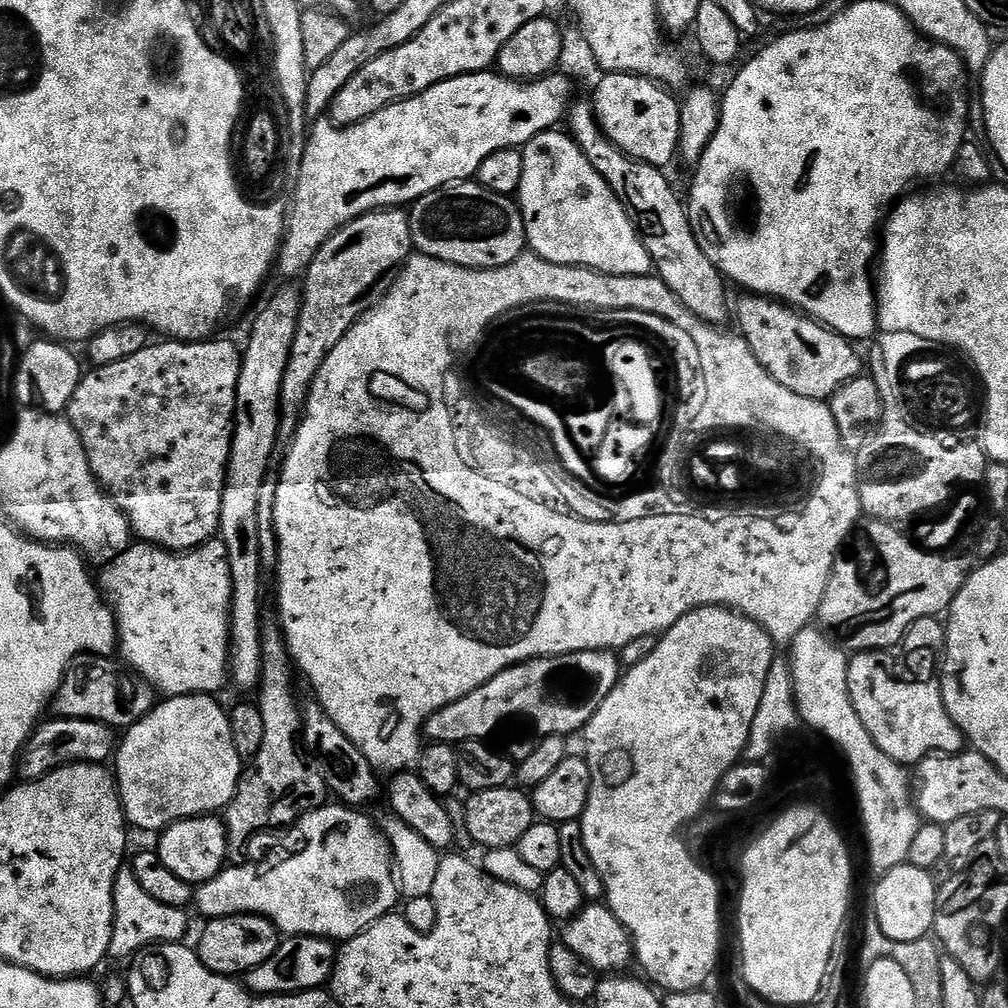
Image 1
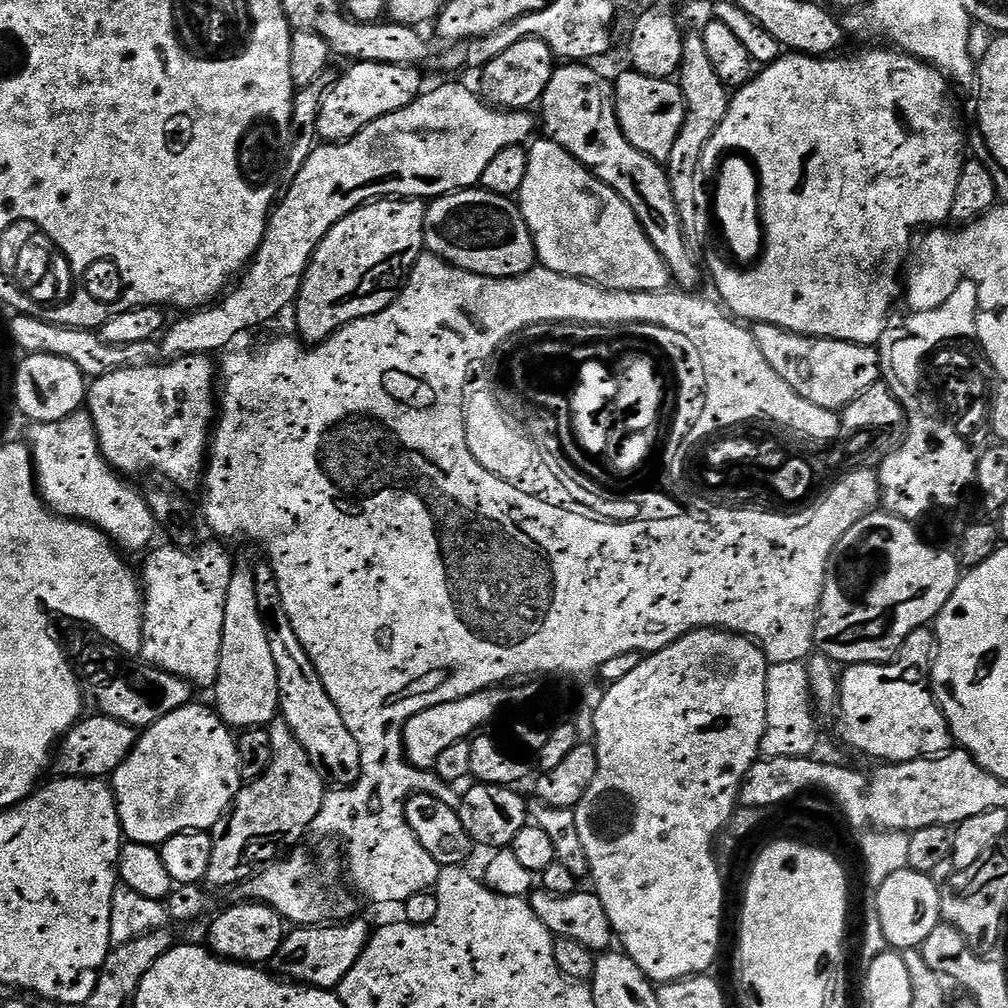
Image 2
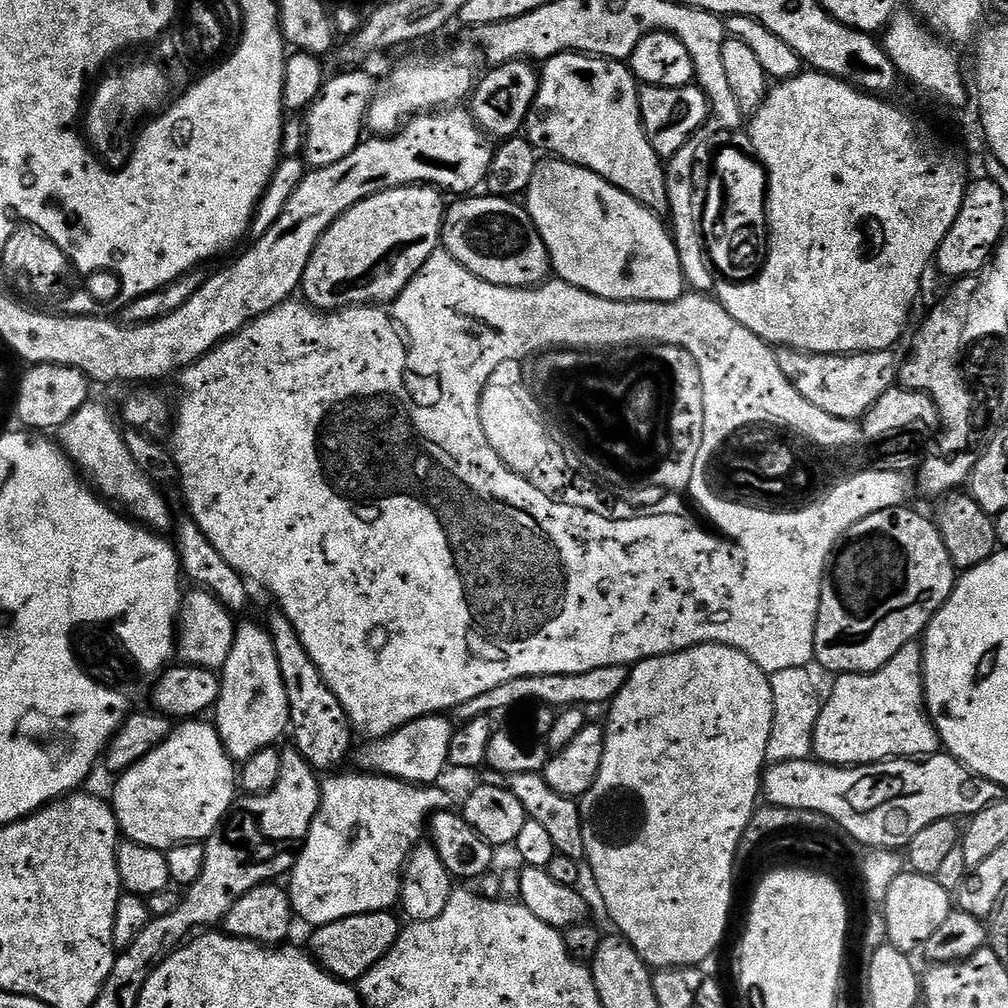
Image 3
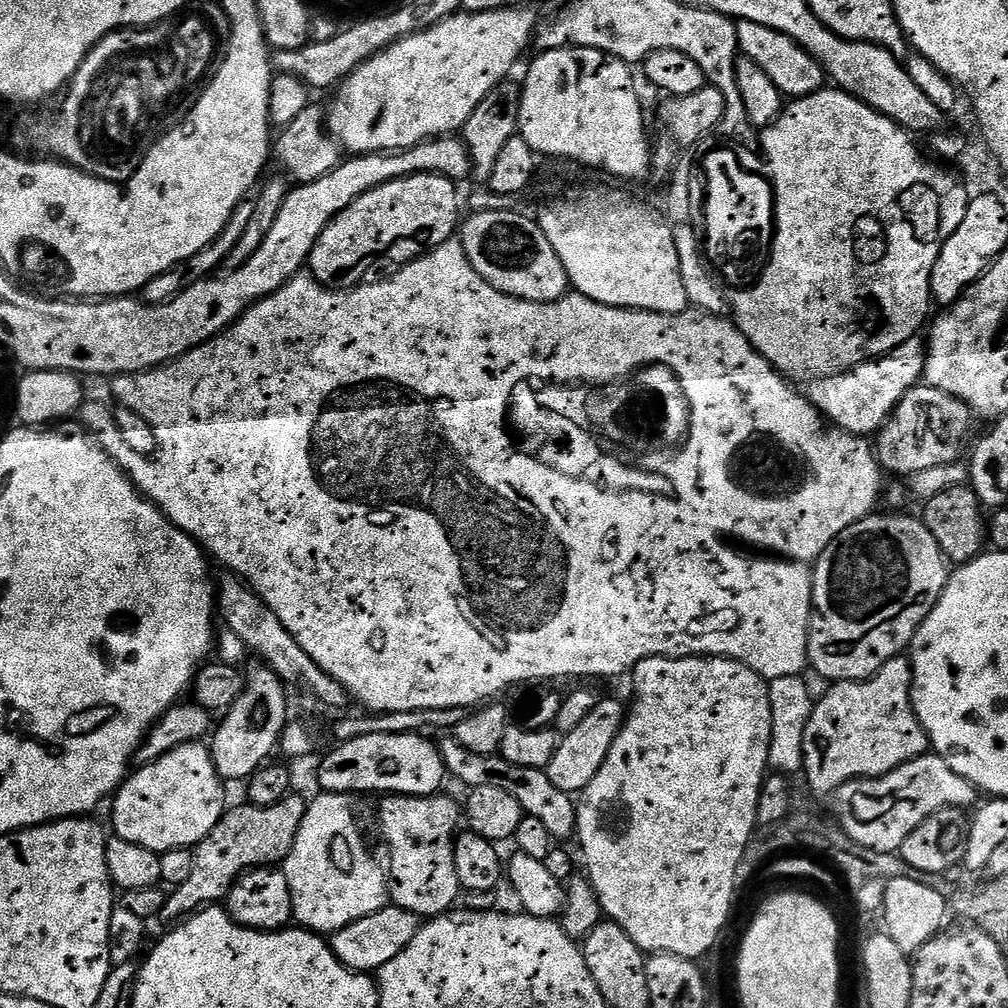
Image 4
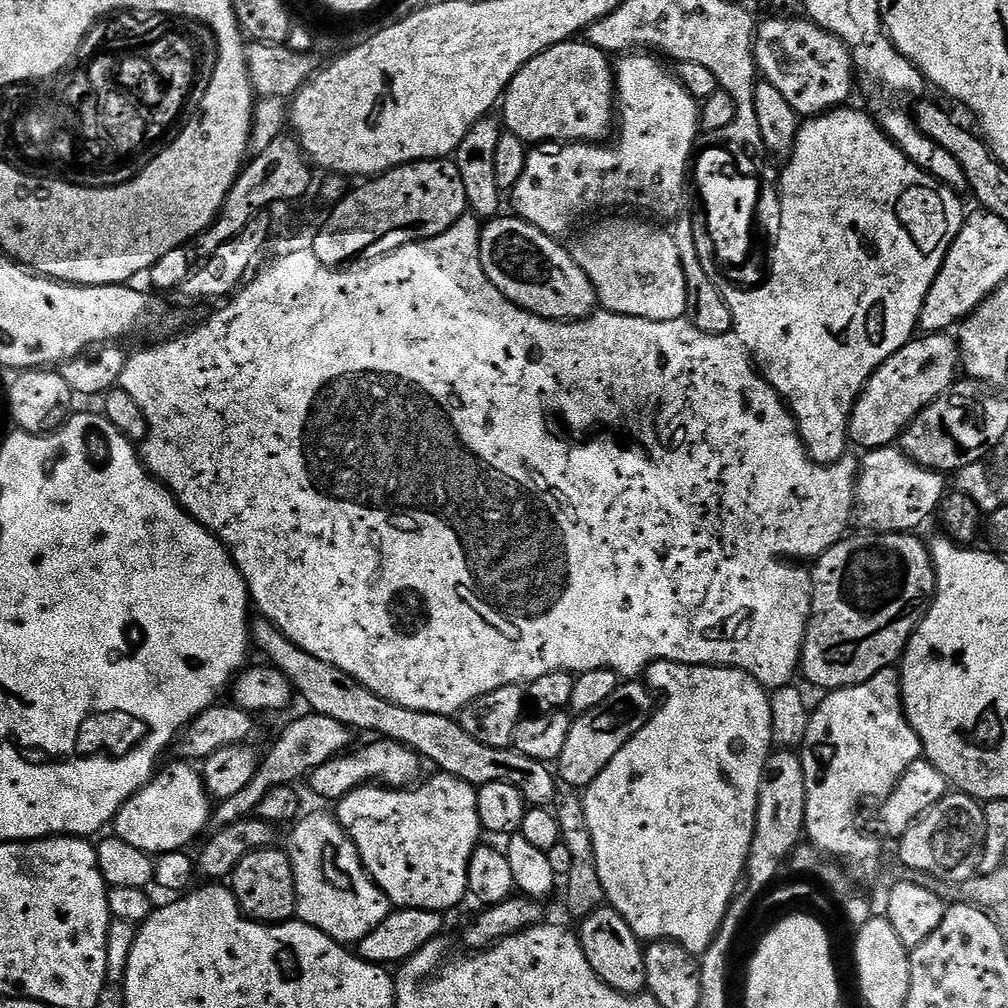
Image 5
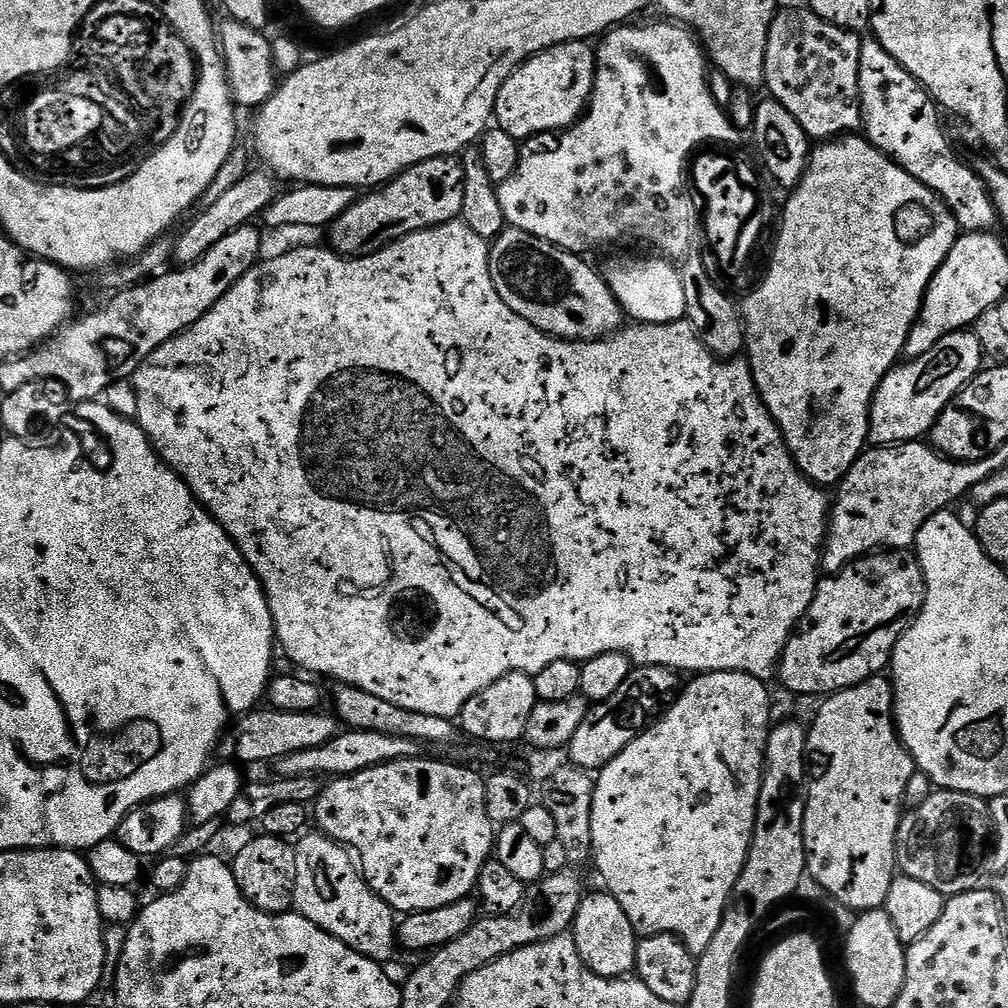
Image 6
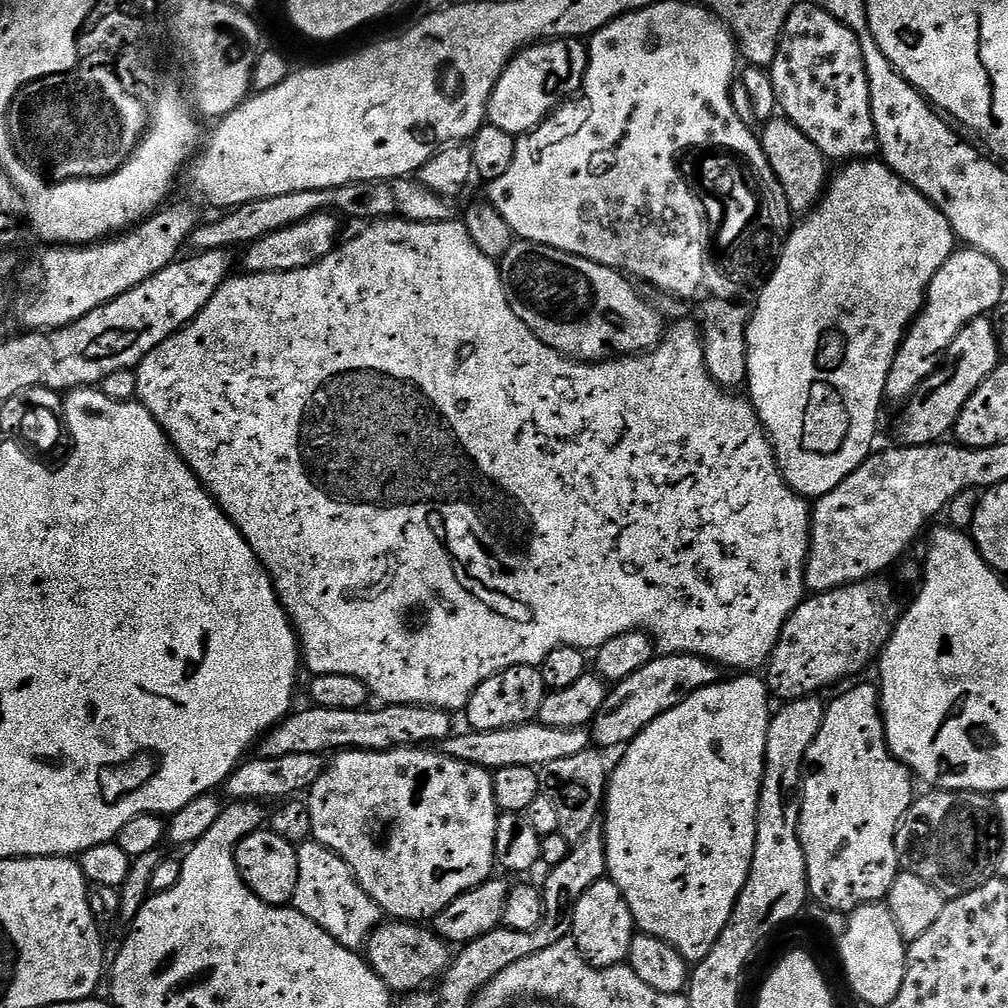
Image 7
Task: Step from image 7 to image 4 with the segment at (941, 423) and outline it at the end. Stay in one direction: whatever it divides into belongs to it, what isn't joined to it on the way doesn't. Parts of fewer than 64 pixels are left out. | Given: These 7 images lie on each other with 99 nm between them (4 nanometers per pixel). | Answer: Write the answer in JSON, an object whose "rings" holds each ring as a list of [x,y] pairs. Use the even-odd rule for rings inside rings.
{"rings":[[[914,335],[887,356],[868,360],[847,372],[817,376],[815,380],[807,381],[806,395],[821,416],[831,421],[839,431],[849,432],[851,436],[875,437],[896,409],[896,404],[902,402],[911,388],[923,381],[925,355],[925,341]]]}

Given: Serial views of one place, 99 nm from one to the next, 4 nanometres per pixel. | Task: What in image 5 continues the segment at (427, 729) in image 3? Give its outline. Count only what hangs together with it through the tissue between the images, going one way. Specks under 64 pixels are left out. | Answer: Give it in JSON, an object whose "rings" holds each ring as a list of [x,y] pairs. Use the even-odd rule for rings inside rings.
{"rings":[[[376,738],[371,742],[373,744],[368,744],[357,752],[352,750],[347,754],[337,754],[330,762],[322,762],[322,766],[312,771],[306,780],[306,784],[312,787],[313,794],[321,796],[324,800],[338,802],[355,788],[363,788],[365,785],[377,784],[399,790],[415,785],[421,779],[422,760],[415,752],[410,751],[406,746],[395,744],[392,740]]]}

